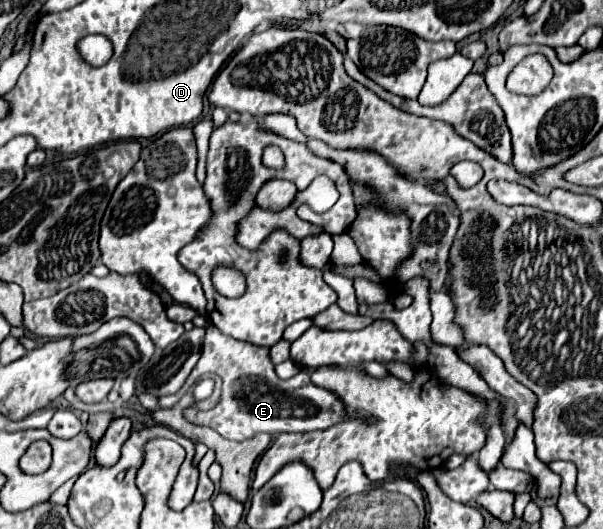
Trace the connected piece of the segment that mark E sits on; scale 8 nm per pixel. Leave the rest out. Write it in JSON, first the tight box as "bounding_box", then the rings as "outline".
{"bounding_box":[159,324,349,440],"outline":[[[209,324],[207,334],[203,338],[201,358],[197,368],[193,368],[185,386],[173,394],[159,398],[161,408],[175,406],[183,392],[191,388],[191,382],[197,382],[201,374],[213,372],[223,378],[223,396],[221,402],[207,412],[205,424],[211,426],[227,440],[247,440],[255,434],[283,434],[283,432],[307,432],[307,430],[327,430],[349,418],[345,404],[331,390],[319,388],[311,382],[309,374],[301,370],[291,380],[281,380],[271,364],[269,348],[253,346],[249,342],[241,342],[221,334],[213,324]]]}

